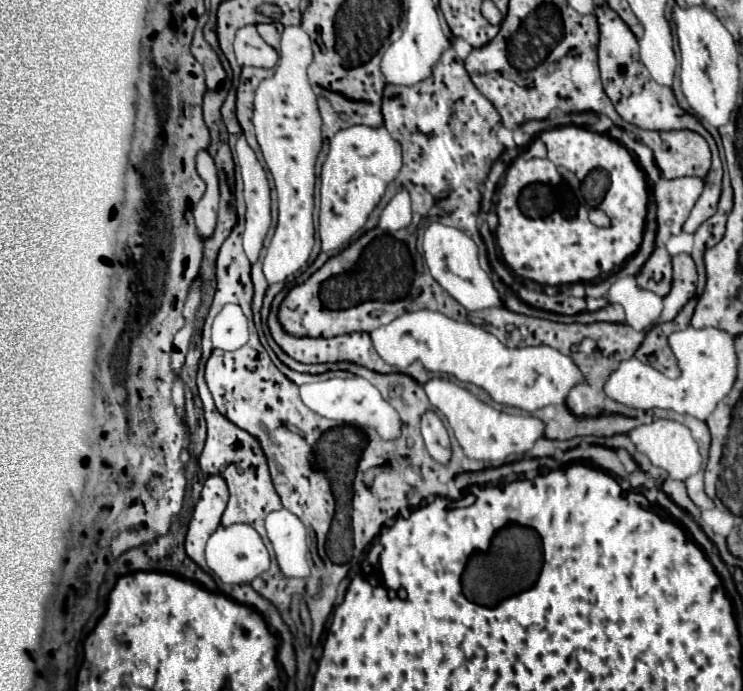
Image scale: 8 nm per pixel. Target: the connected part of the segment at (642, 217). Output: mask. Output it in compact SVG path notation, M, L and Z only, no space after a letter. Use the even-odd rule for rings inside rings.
M568 125L568 127L556 127L556 129L550 129L550 131L544 131L542 135L542 141L546 143L546 149L548 149L548 155L544 159L528 159L524 161L522 157L514 159L514 163L508 167L506 171L506 181L504 181L504 187L500 191L500 197L498 197L498 205L496 205L496 213L498 213L498 229L496 229L496 241L500 245L500 253L504 261L512 267L512 271L524 279L532 279L536 283L542 283L542 285L564 285L564 283L588 283L592 279L596 279L600 273L608 273L612 271L614 267L622 265L632 253L636 253L636 249L640 247L642 243L642 233L644 233L644 221L646 221L646 209L648 209L648 185L646 185L646 173L640 169L640 165L636 163L634 155L622 145L618 143L616 139L612 139L610 135L600 135L598 131L590 131L590 129L584 129L584 127L576 127L576 125ZM564 171L570 171L574 173L576 177L576 187L572 187L574 183L568 181L568 177L564 177ZM592 173L592 191L588 193L588 189L582 185L582 181L586 177L590 177ZM590 209L604 209L604 213L608 215L610 219L610 227L596 227L590 223L588 219L588 213Z

